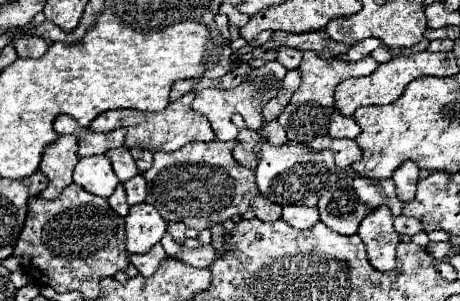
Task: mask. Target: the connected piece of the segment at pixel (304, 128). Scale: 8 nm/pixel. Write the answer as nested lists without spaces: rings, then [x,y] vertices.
[[[305,52],[303,60],[301,60],[301,86],[299,90],[293,94],[293,98],[289,100],[289,104],[285,106],[285,110],[279,114],[277,122],[285,128],[287,138],[295,140],[295,142],[311,142],[315,136],[327,134],[329,128],[329,116],[333,114],[333,90],[339,82],[353,78],[353,76],[369,76],[371,72],[375,72],[379,64],[367,56],[365,60],[359,62],[345,62],[339,58],[319,58],[315,52]]]

